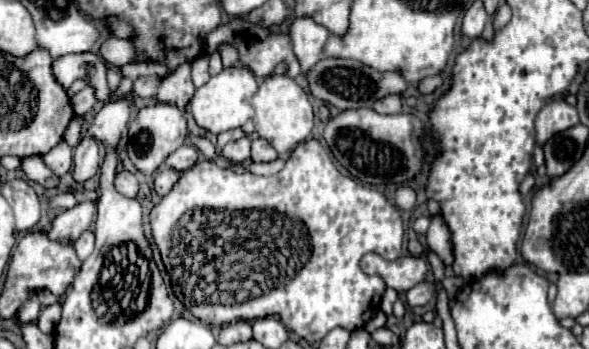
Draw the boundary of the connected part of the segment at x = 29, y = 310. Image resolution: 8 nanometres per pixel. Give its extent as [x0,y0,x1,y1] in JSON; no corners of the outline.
[17,294,41,324]

